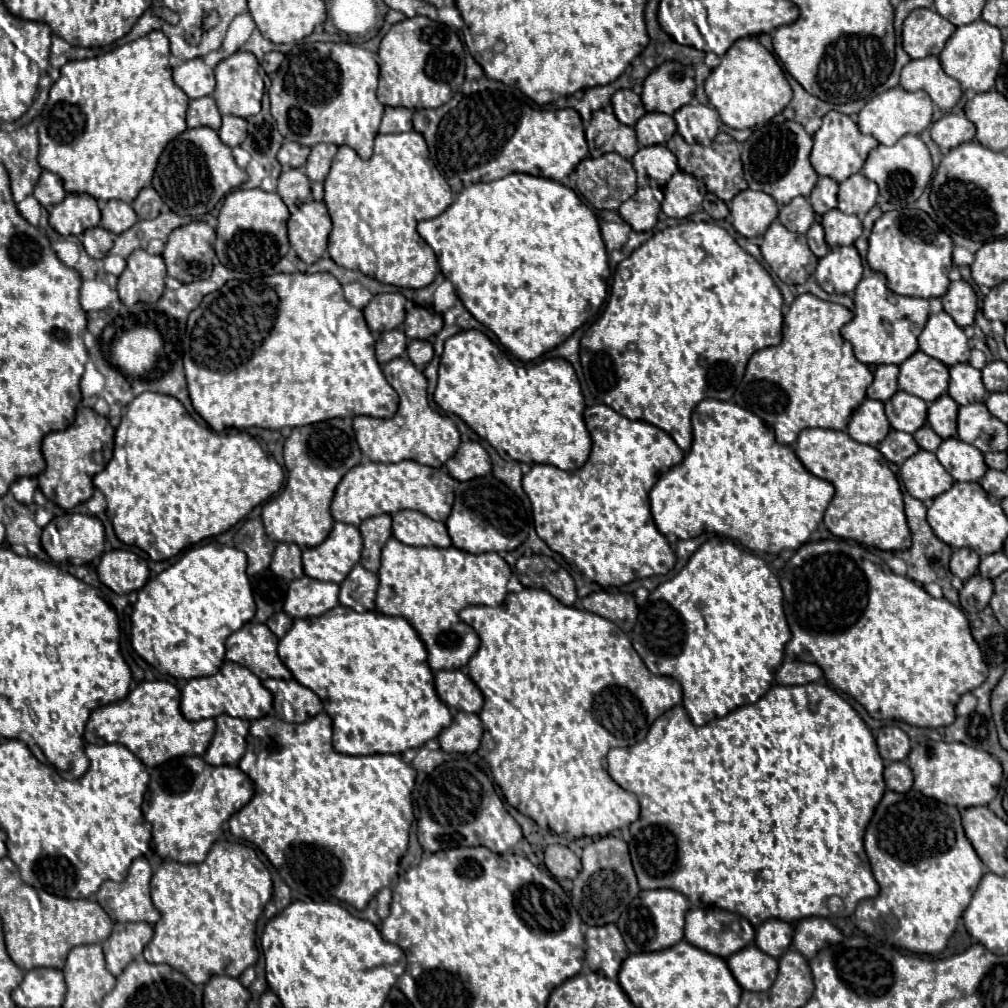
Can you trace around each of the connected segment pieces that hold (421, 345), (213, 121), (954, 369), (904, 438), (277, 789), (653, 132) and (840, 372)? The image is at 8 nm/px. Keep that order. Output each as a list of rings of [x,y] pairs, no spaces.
[[[410,341],[408,343],[408,357],[422,371],[430,363],[430,359],[434,357],[432,343],[430,341]]]
[[[200,97],[200,99],[194,99],[190,101],[188,105],[188,117],[186,117],[186,123],[188,127],[210,127],[214,131],[220,129],[222,121],[220,121],[220,111],[214,103],[212,97]]]
[[[970,363],[952,365],[950,367],[950,387],[948,387],[948,395],[958,405],[984,401],[984,397],[988,395],[988,391],[984,389],[982,373],[978,369],[974,369]]]
[[[890,431],[888,437],[878,445],[878,449],[888,461],[892,461],[896,465],[902,465],[908,457],[912,457],[914,453],[920,451],[914,437],[910,433],[902,433],[902,431]]]
[[[326,713],[298,725],[266,715],[250,723],[246,743],[248,749],[238,767],[254,781],[256,795],[230,817],[230,833],[254,843],[290,889],[314,901],[332,901],[334,897],[364,909],[382,887],[390,885],[408,849],[408,831],[414,821],[414,767],[404,763],[400,755],[352,757],[336,753],[332,747],[332,719]]]
[[[646,113],[636,123],[634,129],[638,135],[638,143],[642,147],[660,145],[660,143],[666,143],[676,133],[676,121],[664,113]]]
[[[804,293],[794,299],[794,303],[790,305],[790,311],[784,317],[782,343],[776,347],[760,349],[750,357],[742,385],[734,393],[734,401],[740,407],[754,411],[754,415],[758,415],[762,421],[766,421],[774,429],[778,443],[792,445],[798,439],[798,433],[808,427],[844,431],[848,427],[850,415],[864,401],[866,389],[872,383],[874,375],[866,365],[862,365],[854,357],[852,345],[840,335],[840,329],[850,319],[854,319],[854,313],[844,305],[822,301],[812,293]]]

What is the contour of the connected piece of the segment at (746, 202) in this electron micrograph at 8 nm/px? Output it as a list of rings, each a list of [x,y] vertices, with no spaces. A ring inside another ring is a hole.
[[[740,191],[728,207],[734,219],[734,229],[748,239],[764,235],[770,223],[778,217],[778,203],[764,191]]]

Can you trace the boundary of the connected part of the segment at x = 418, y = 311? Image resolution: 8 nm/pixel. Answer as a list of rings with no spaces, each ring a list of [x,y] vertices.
[[[410,307],[404,321],[404,333],[409,340],[425,340],[442,329],[442,315],[424,307]]]

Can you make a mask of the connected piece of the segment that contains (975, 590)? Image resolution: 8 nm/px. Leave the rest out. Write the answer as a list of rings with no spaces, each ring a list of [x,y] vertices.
[[[974,575],[964,583],[964,589],[960,591],[960,605],[966,613],[978,613],[988,605],[992,593],[992,581],[982,575]]]

